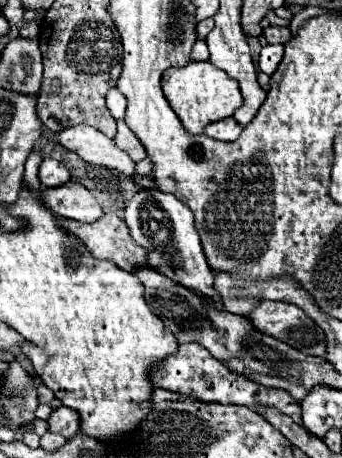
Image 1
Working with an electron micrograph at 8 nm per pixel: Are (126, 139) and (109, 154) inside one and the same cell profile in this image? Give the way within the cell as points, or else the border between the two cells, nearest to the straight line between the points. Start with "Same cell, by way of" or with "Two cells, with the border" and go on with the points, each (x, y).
Two cells, with the border (114, 138), (117, 147), (125, 151), (125, 153), (128, 153), (134, 162), (137, 162)

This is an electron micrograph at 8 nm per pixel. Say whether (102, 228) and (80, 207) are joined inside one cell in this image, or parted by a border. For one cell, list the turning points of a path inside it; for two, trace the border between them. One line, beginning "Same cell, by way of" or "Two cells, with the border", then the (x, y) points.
Two cells, with the border (59, 218), (74, 219), (77, 221), (81, 221), (81, 223), (94, 223), (95, 221), (97, 221), (97, 219), (100, 219), (104, 215), (104, 212)

